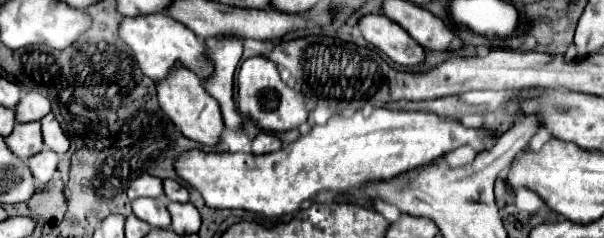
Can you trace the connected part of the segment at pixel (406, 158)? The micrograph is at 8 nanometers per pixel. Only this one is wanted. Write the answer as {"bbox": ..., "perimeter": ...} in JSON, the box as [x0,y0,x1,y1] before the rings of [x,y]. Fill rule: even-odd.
{"bbox":[174,108,490,218],"perimeter":[[[374,108],[374,112],[368,118],[364,118],[362,112],[354,112],[350,118],[332,116],[324,126],[314,126],[306,136],[300,136],[290,146],[290,150],[280,150],[272,154],[254,156],[246,152],[232,154],[232,152],[184,150],[184,154],[176,156],[174,170],[182,180],[186,180],[192,188],[196,188],[202,194],[206,206],[210,208],[242,208],[270,218],[280,218],[298,212],[302,202],[312,202],[320,192],[344,194],[350,188],[364,186],[368,182],[394,178],[400,172],[430,164],[438,156],[444,156],[462,144],[470,144],[476,152],[482,152],[484,144],[480,136],[490,136],[490,132],[466,128],[458,120],[438,118],[426,112],[396,112],[386,108]]]}

